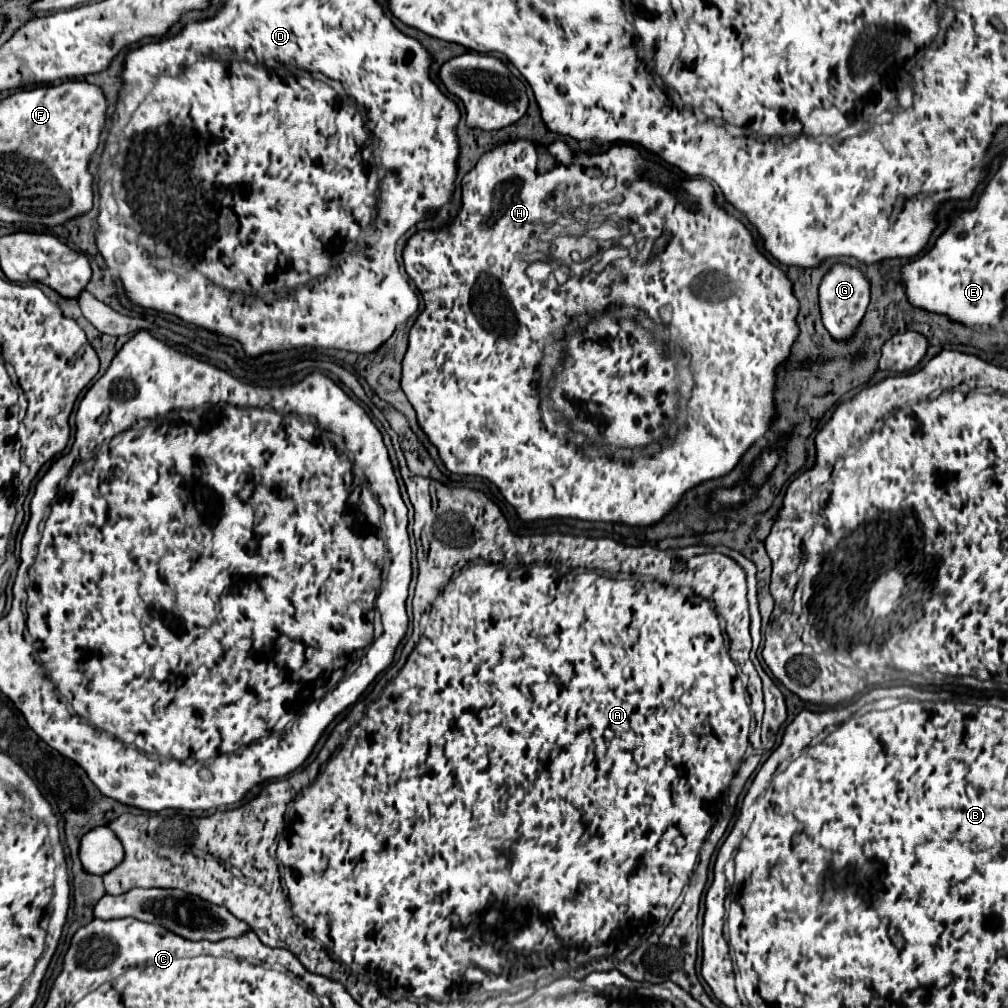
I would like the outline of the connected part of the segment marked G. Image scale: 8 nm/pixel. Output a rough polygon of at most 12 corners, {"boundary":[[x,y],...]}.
{"boundary":[[834,266],[820,284],[826,330],[854,334],[870,302],[858,268]]}

